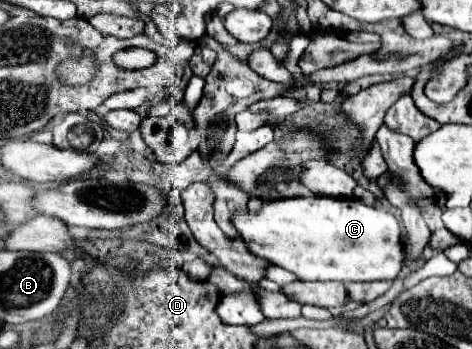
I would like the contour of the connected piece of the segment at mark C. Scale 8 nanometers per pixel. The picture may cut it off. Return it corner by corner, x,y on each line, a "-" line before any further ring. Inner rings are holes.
304,196
304,198
288,198
264,202
260,212
240,210
232,216
234,228
240,232
240,238
248,244
250,252
270,260
274,266
280,266
300,280
316,280
316,282
388,282
394,280
404,262
406,252
402,244
402,228
398,220
384,210
362,204
358,198
330,198
330,196

